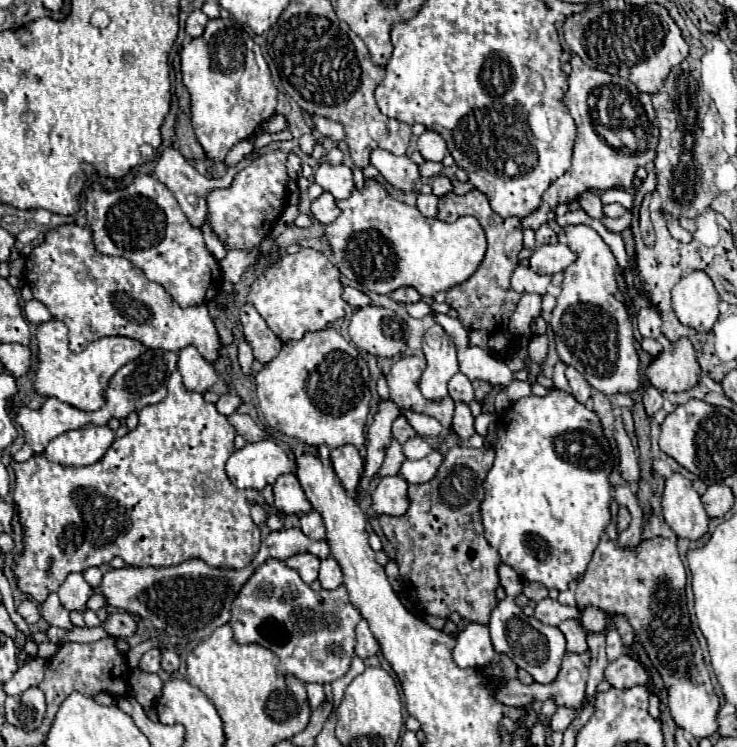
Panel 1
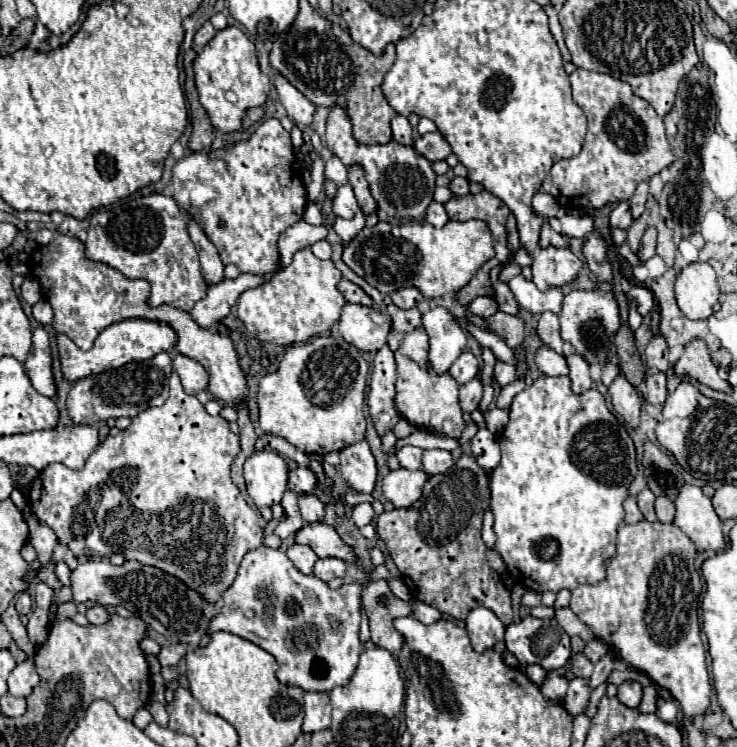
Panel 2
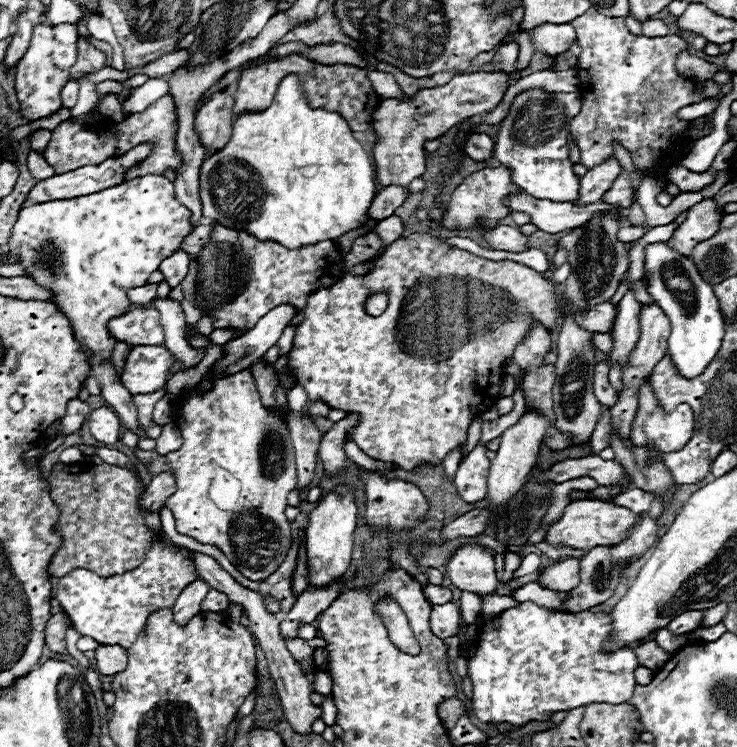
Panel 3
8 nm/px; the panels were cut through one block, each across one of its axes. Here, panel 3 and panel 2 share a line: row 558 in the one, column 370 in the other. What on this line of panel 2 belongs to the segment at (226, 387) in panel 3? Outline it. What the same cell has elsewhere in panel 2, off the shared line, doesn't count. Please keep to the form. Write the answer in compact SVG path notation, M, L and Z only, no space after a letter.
M424 220L402 226L378 222L374 228L358 232L358 236L346 244L342 254L342 260L382 294L416 286L424 298L440 298L458 292L490 258L494 258L492 234L486 222L478 220L450 220L442 228L434 228Z

